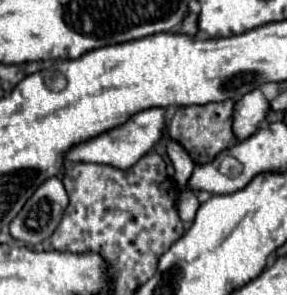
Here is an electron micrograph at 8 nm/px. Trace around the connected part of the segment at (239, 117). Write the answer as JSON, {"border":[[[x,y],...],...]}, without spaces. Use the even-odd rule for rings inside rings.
{"border":[[[252,90],[236,102],[234,108],[234,134],[238,140],[250,138],[266,120],[270,104],[260,90]]]}

